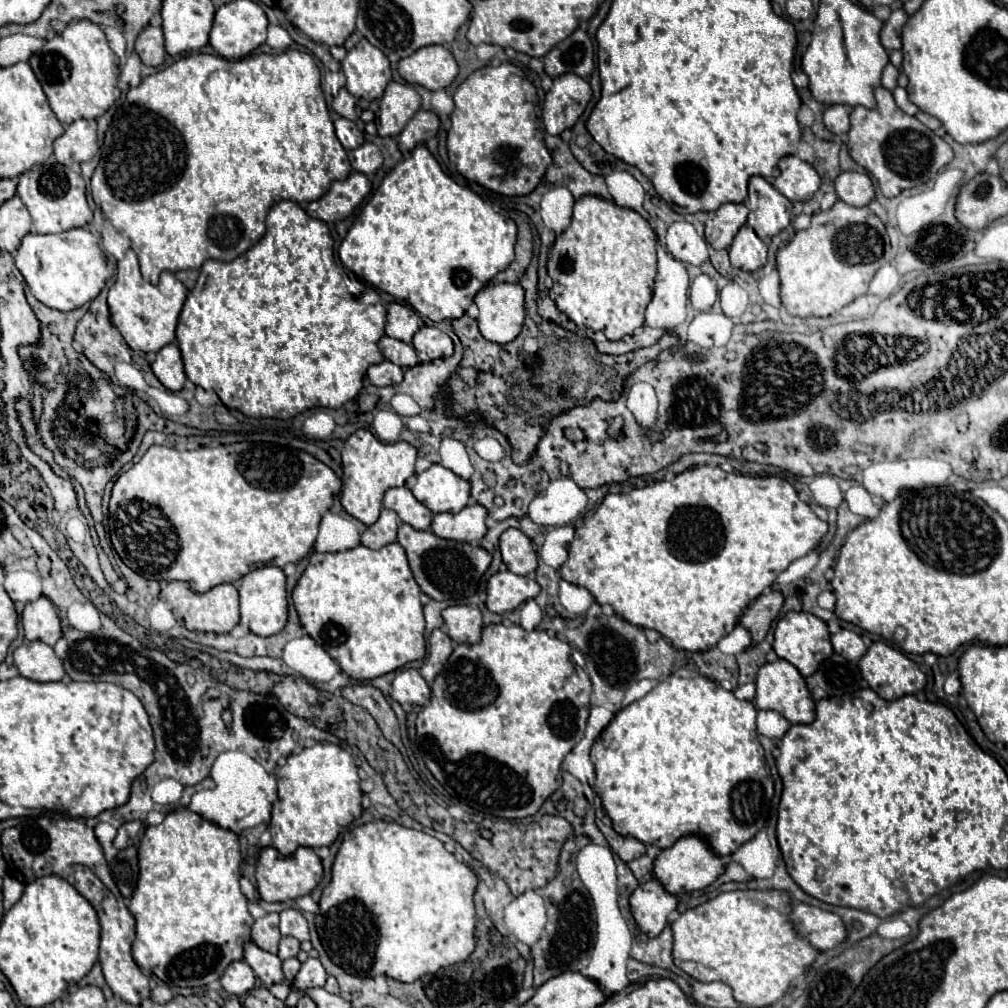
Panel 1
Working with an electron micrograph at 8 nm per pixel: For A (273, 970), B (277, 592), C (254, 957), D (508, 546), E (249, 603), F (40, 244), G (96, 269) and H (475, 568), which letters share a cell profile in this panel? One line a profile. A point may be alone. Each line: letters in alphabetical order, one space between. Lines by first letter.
A C
B E
D
F G
H

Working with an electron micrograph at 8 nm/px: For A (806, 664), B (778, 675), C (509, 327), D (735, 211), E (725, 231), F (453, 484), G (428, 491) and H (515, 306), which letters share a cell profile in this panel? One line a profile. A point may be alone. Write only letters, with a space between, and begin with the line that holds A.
A
B
C H
D E
F G

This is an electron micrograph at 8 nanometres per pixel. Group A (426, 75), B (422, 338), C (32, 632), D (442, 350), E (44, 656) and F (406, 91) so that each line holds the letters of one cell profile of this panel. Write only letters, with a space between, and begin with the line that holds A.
A
B D
C
E
F

